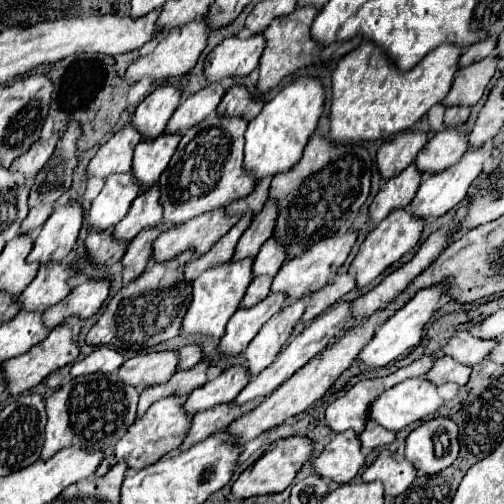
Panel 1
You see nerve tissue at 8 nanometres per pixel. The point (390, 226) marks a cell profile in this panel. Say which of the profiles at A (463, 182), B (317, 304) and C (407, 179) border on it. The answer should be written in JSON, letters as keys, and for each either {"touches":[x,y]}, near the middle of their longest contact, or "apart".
{"A":{"touches":[414,216]},"B":{"touches":[354,279]},"C":{"touches":[390,213]}}

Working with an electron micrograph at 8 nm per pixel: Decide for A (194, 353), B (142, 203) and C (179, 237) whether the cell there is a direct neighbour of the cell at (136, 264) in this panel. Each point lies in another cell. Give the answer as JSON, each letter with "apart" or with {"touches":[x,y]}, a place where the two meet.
{"A":"apart","B":{"touches":[139,233]},"C":{"touches":[151,250]}}

